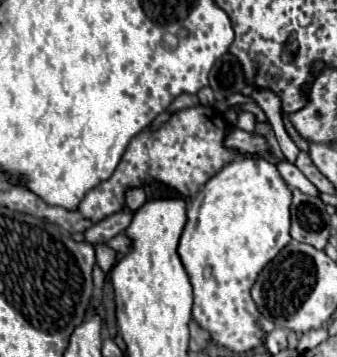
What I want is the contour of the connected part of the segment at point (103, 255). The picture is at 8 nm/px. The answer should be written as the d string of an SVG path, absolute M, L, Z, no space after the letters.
M96 245L96 257L98 257L98 267L104 273L108 273L116 263L116 253L108 245Z

